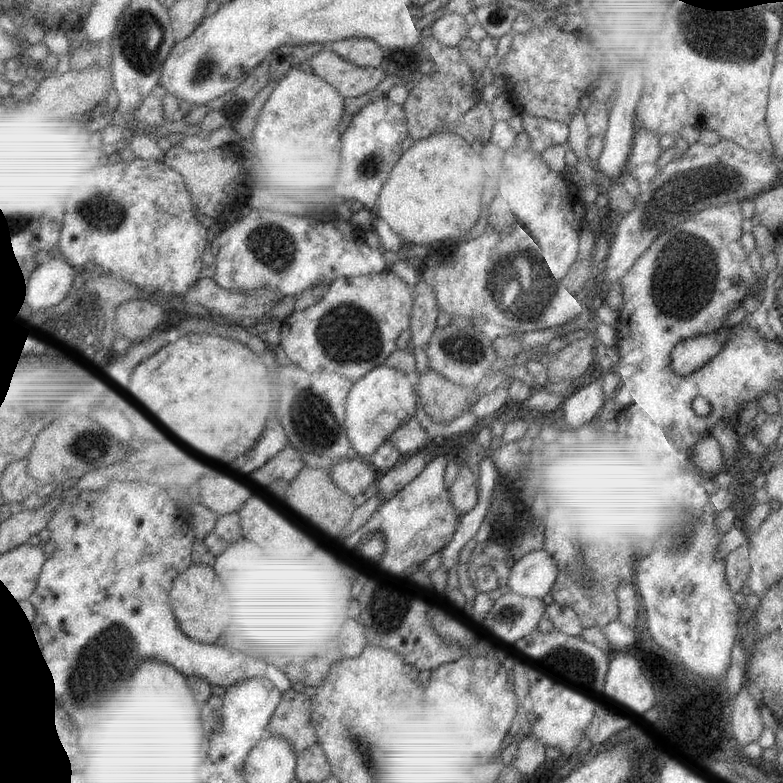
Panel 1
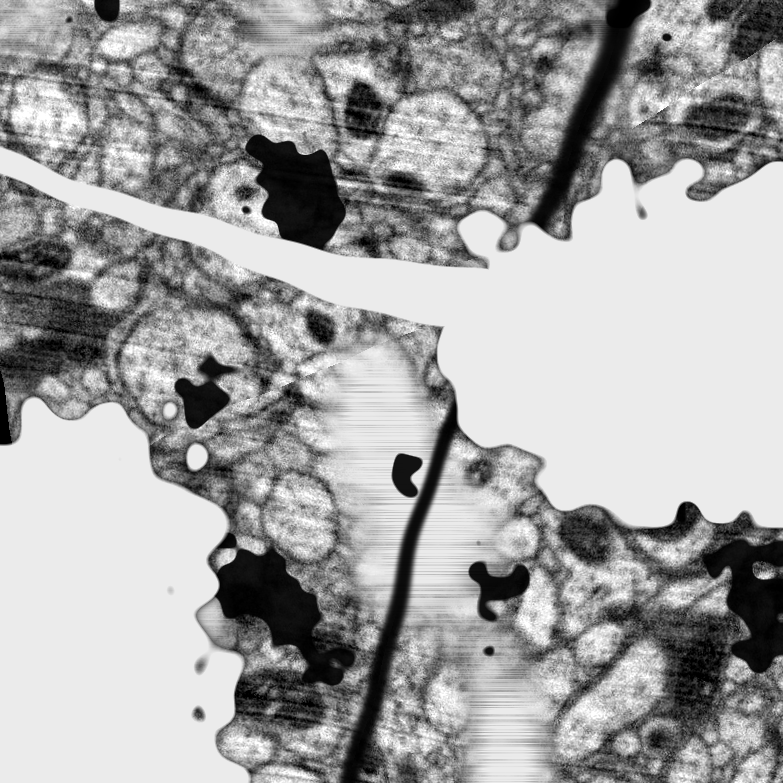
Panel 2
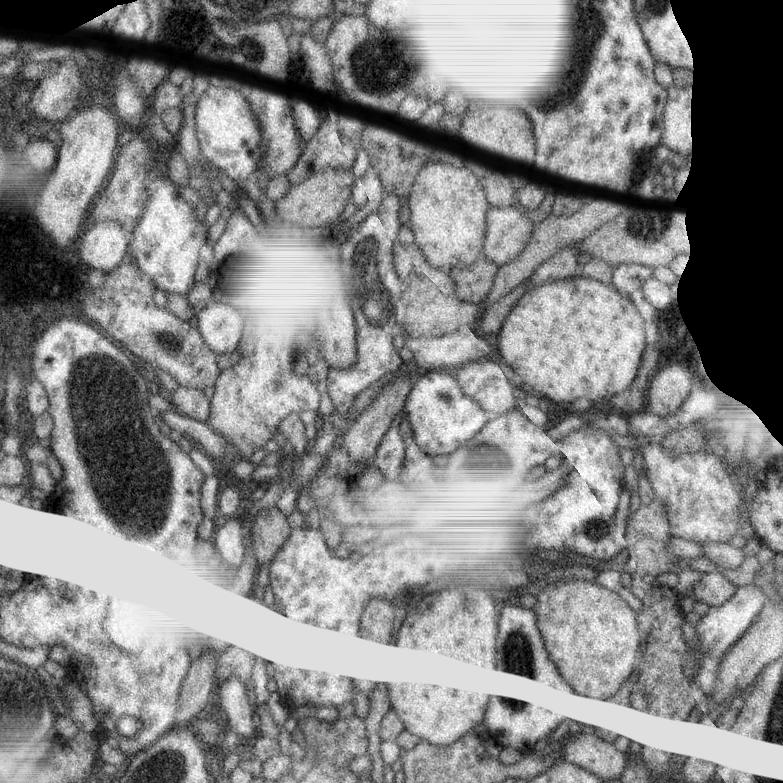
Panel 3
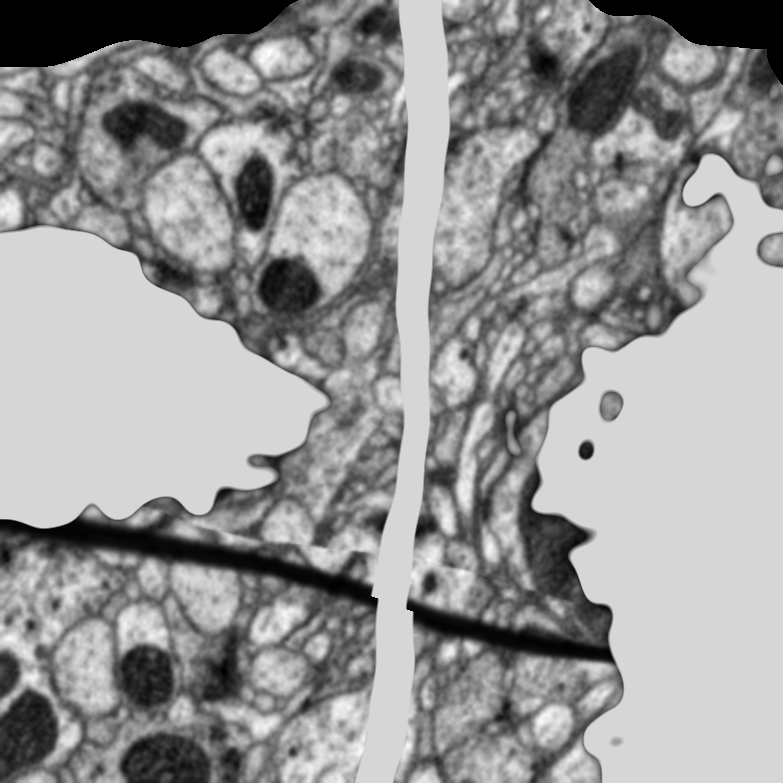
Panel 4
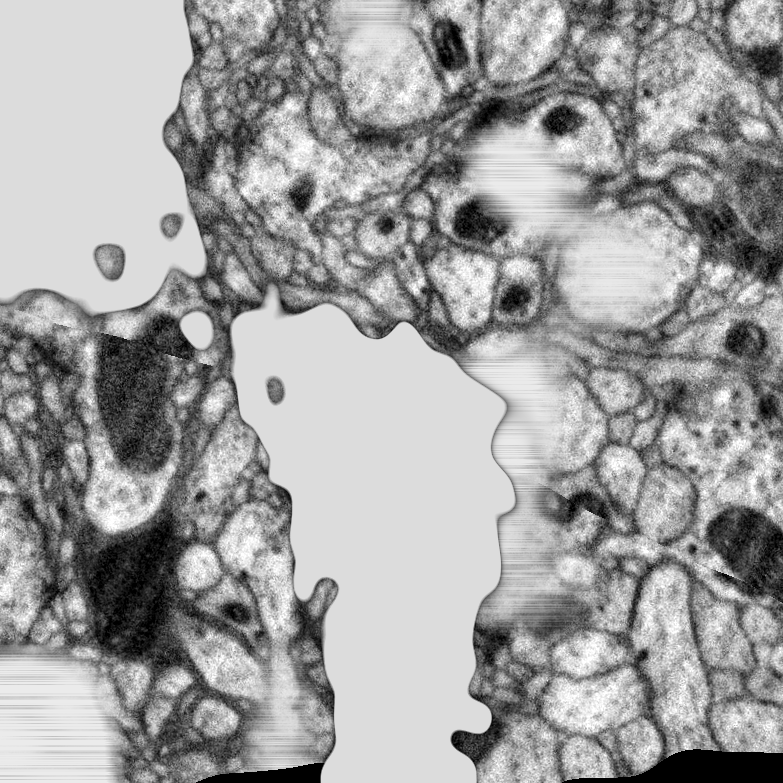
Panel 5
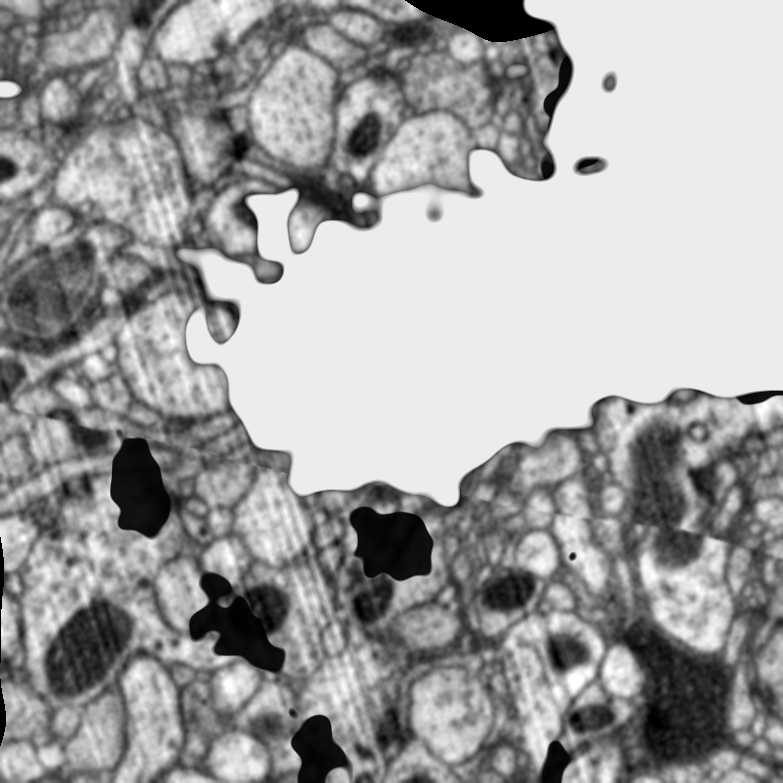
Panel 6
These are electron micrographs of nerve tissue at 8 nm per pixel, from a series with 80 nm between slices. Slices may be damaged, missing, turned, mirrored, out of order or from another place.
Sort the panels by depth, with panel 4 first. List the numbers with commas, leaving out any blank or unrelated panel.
4, 2, 3, 5, 6, 1

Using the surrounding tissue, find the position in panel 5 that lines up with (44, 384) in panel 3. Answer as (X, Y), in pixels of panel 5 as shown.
(90, 470)

